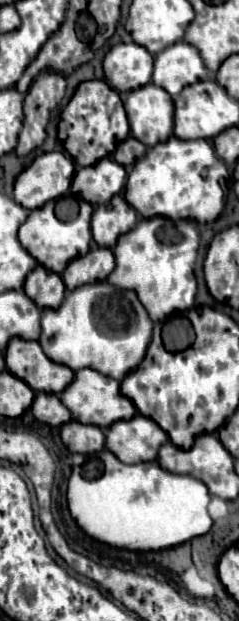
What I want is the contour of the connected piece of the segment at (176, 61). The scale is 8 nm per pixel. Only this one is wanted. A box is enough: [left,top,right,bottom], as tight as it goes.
[153,41,209,95]

